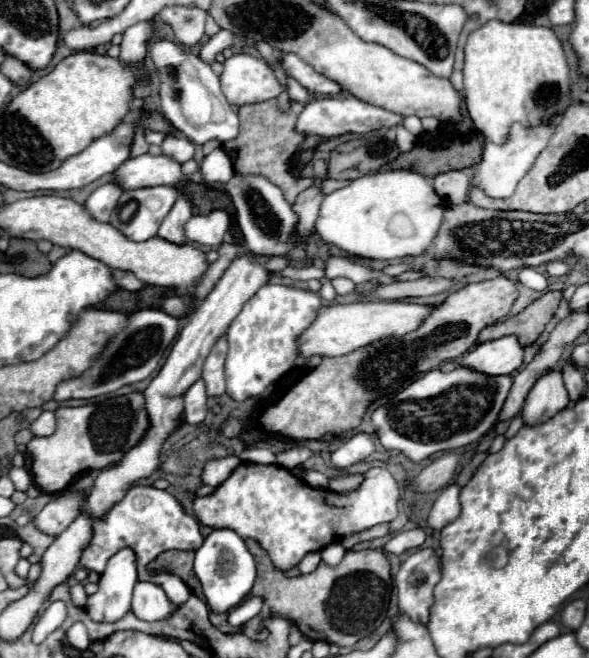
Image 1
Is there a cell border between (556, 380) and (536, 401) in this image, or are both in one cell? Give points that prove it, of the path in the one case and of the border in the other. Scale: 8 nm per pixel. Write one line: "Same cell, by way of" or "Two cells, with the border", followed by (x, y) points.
Same cell, by way of (545, 388)

